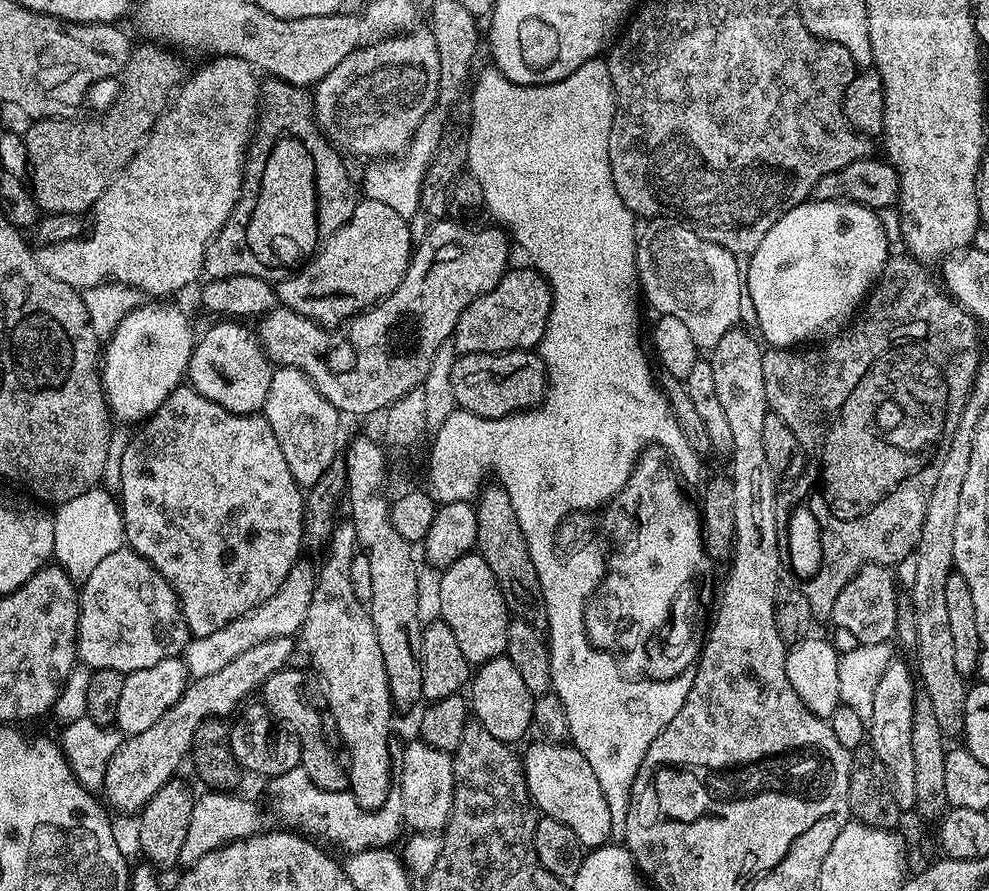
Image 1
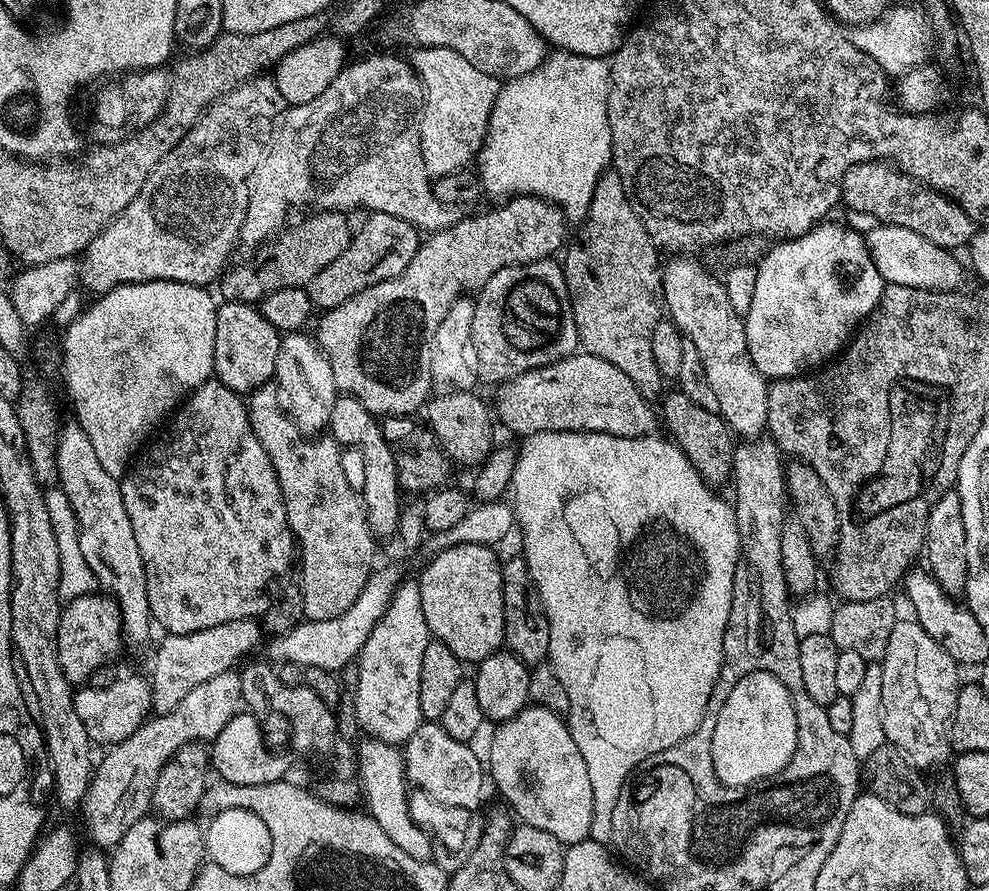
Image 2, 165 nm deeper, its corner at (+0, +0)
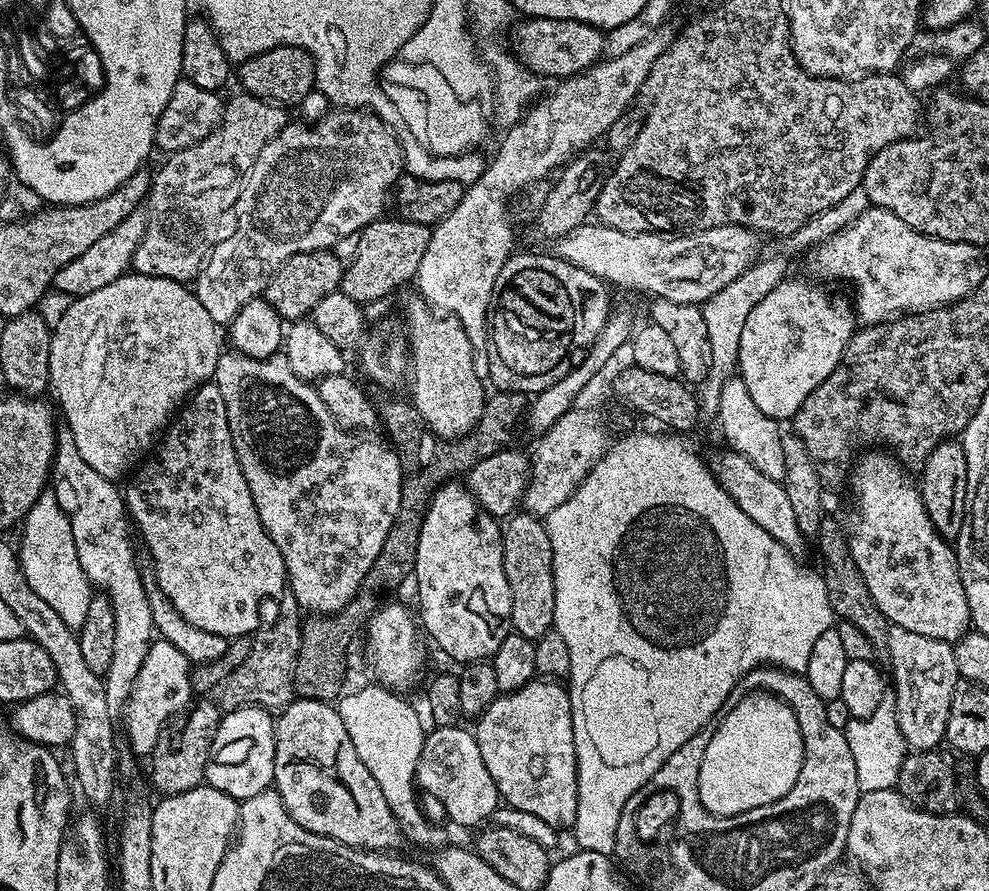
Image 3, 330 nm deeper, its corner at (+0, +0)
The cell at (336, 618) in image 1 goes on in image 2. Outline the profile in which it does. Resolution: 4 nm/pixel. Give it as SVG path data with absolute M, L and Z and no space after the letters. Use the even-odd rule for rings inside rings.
M275 383L254 389L246 403L250 426L258 434L262 450L270 454L270 462L278 474L288 525L298 545L298 585L304 596L304 616L309 620L329 620L348 612L374 570L372 559L376 556L378 540L368 525L361 493L357 489L355 492L348 481L340 457L341 445L328 434L309 438L301 432L280 405Z

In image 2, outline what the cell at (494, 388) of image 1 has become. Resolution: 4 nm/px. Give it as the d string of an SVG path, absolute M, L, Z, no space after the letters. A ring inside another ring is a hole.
M583 350L577 351L575 354L562 358L553 364L547 364L541 368L532 368L529 372L518 374L512 380L505 380L503 384L495 389L496 392L496 408L494 406L494 416L497 421L500 420L512 432L517 432L520 438L525 436L533 436L539 432L602 432L611 436L651 436L658 428L658 412L652 409L653 405L638 390L638 386L634 386L634 382L630 382L630 378L626 378L626 374L622 374L622 370L618 370L618 366L610 366L610 362L606 362L606 358L598 358L592 356L589 352Z

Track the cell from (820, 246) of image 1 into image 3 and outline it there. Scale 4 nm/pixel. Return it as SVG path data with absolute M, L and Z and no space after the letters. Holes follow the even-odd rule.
M785 278L781 280L778 286L774 286L774 290L770 290L770 294L766 294L766 298L762 298L762 302L758 302L758 306L754 306L754 310L750 310L749 316L746 317L746 326L742 330L742 338L738 342L738 374L746 382L746 390L750 390L750 398L754 398L754 403L758 405L758 410L762 410L762 414L766 414L778 422L791 421L796 411L802 406L802 402L806 402L806 398L810 398L810 394L814 390L818 390L818 386L822 386L822 382L826 382L826 378L830 378L830 374L834 374L834 370L838 366L846 346L852 340L853 332L857 331L858 328L858 320L854 315L853 305L849 301L847 304L842 297L831 296L826 289L819 288L816 284L811 284L811 282L816 282L811 279L808 280Z

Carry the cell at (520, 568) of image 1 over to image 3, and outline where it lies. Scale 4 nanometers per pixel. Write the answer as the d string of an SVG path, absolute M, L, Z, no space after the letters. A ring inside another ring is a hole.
M419 294L404 296L400 300L404 307L406 323L406 339L410 345L410 384L412 380L412 396L410 403L418 410L421 420L435 436L442 440L457 440L473 431L476 423L482 418L486 407L485 381L474 374L474 358L470 340L466 338L466 330L462 330L462 322L447 314L437 314L432 305Z

